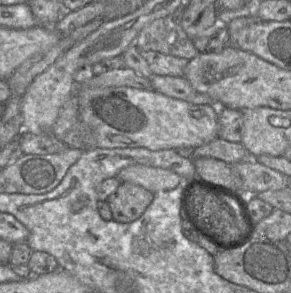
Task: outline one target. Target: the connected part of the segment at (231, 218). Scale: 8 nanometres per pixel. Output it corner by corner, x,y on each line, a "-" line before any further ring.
194,186
186,197
187,211
197,227
222,243
235,243
247,233
237,202
201,186

